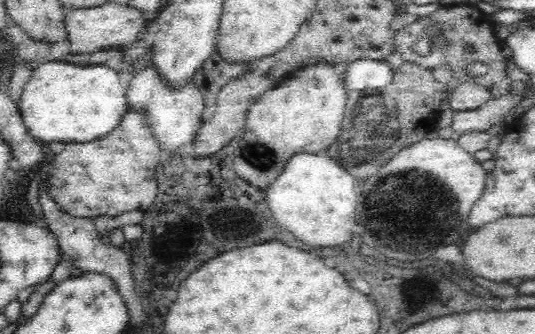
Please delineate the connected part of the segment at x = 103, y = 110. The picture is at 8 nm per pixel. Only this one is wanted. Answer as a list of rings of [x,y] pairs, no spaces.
[[[45,61],[45,64],[36,66],[29,82],[23,87],[16,107],[19,122],[23,123],[23,130],[41,146],[49,143],[85,143],[111,132],[121,120],[121,116],[129,108],[126,104],[126,90],[121,86],[119,73],[109,68],[106,64],[82,65],[65,64],[59,61]]]

